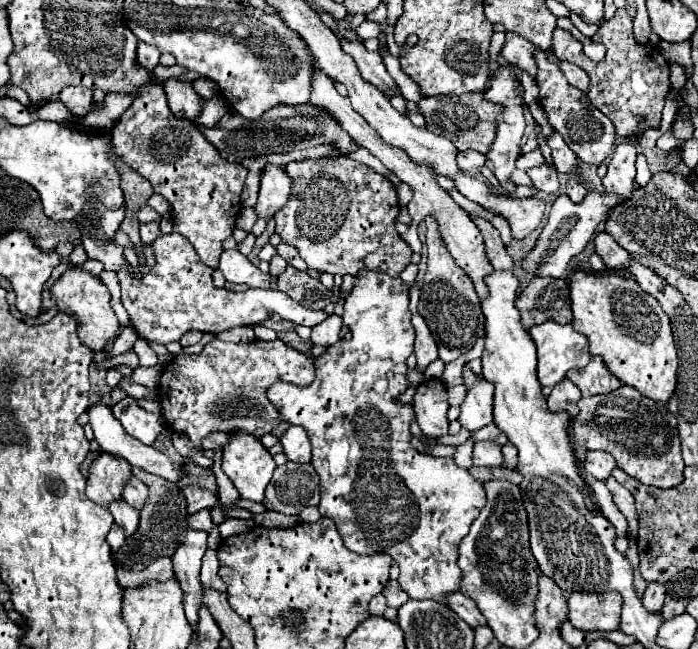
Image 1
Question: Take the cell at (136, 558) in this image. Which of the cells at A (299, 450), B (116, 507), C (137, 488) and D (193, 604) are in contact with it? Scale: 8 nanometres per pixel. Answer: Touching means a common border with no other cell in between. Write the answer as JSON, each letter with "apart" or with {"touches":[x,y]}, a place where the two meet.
{"A":"apart","B":{"touches":[136,526]},"C":{"touches":[144,485]},"D":{"touches":[180,542]}}

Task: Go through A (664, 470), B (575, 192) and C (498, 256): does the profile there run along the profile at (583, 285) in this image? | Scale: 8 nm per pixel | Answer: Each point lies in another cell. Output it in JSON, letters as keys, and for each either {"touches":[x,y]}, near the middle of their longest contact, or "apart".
{"A":{"touches":[642,394]},"B":"apart","C":"apart"}

